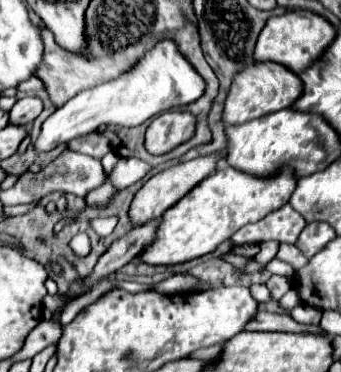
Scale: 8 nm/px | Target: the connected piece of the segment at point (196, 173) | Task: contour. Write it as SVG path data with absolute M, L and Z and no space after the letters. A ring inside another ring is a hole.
M217 152L217 154L209 154L209 156L201 156L201 158L195 158L191 162L183 162L183 164L177 164L177 166L171 166L155 176L151 176L143 188L135 194L133 202L131 202L131 208L129 208L129 216L131 216L131 222L133 226L139 226L143 222L149 222L153 218L161 218L165 210L169 210L177 200L181 200L189 190L193 190L201 180L205 180L209 174L215 172L217 168L217 162L225 158L225 152Z

